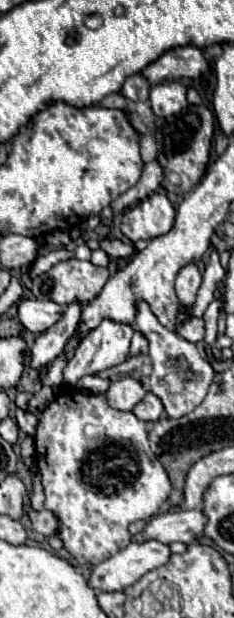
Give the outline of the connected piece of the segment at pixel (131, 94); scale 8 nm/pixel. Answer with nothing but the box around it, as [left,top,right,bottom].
[120,74,150,102]

